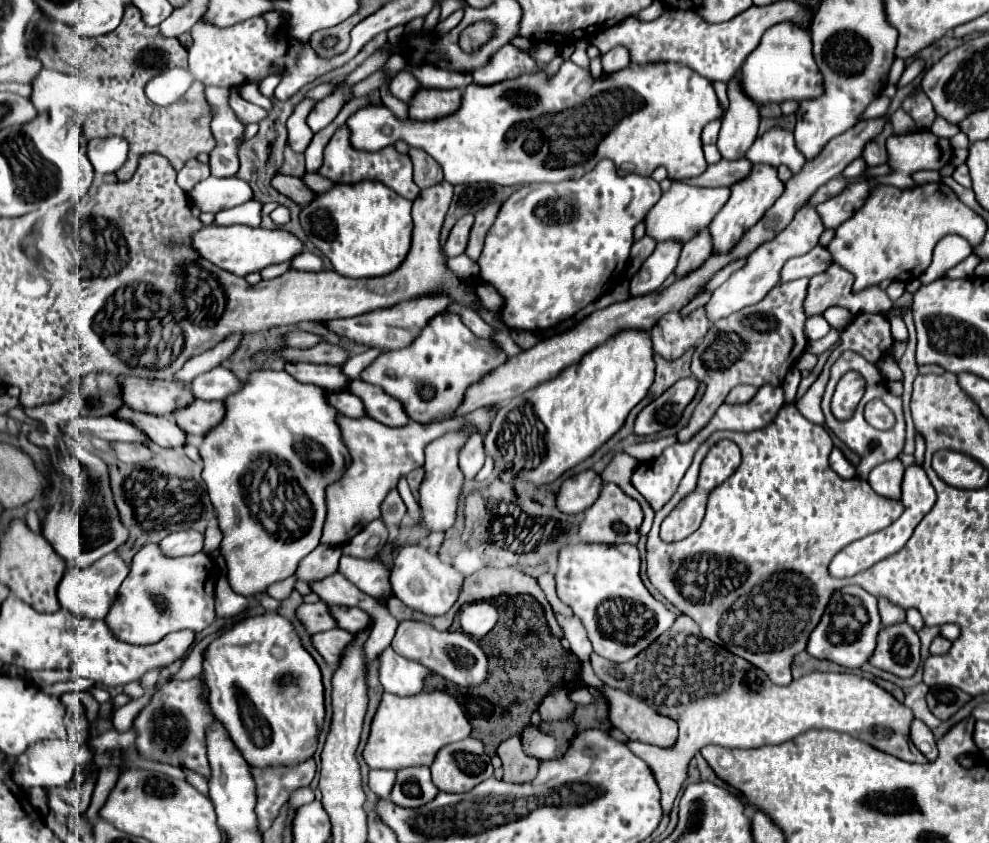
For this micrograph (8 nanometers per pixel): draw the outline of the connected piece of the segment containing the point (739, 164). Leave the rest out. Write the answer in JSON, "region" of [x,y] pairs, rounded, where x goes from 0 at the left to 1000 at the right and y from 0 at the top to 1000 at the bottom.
{"region":[[[728,189],[726,193],[716,196],[714,203],[708,205],[706,210],[688,212],[688,215],[702,222],[738,222],[740,217],[754,210],[754,205],[758,205],[758,198],[760,196],[756,189],[744,189],[744,191]]]}

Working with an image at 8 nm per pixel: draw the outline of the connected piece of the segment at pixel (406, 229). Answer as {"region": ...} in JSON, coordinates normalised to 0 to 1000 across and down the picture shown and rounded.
{"region":[[[382,215],[342,217],[303,246],[303,267],[309,281],[330,302],[348,329],[382,329],[398,321],[415,295],[417,241]]]}

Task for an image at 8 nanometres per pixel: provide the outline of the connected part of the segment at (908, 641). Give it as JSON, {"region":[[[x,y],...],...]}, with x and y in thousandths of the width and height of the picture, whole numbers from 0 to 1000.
{"region":[[[918,739],[892,744],[880,789],[908,803],[920,803],[930,789],[930,758]]]}

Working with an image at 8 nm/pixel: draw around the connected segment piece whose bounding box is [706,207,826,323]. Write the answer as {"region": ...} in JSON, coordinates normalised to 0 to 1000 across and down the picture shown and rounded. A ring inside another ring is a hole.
{"region":[[[823,246],[807,248],[801,265],[793,274],[789,274],[779,288],[770,288],[770,293],[760,298],[756,302],[754,312],[746,321],[742,321],[726,343],[722,343],[720,355],[714,362],[716,378],[722,383],[722,381],[726,381],[726,378],[730,378],[738,371],[744,371],[744,369],[748,369],[756,362],[762,362],[770,352],[775,352],[775,348],[789,336],[789,321],[791,321],[793,312],[797,307],[809,305],[809,302],[817,300],[821,293],[825,293],[827,284],[833,274],[835,274],[835,269],[833,269],[833,265],[831,265],[831,260],[829,260],[829,255],[825,253]]]}

